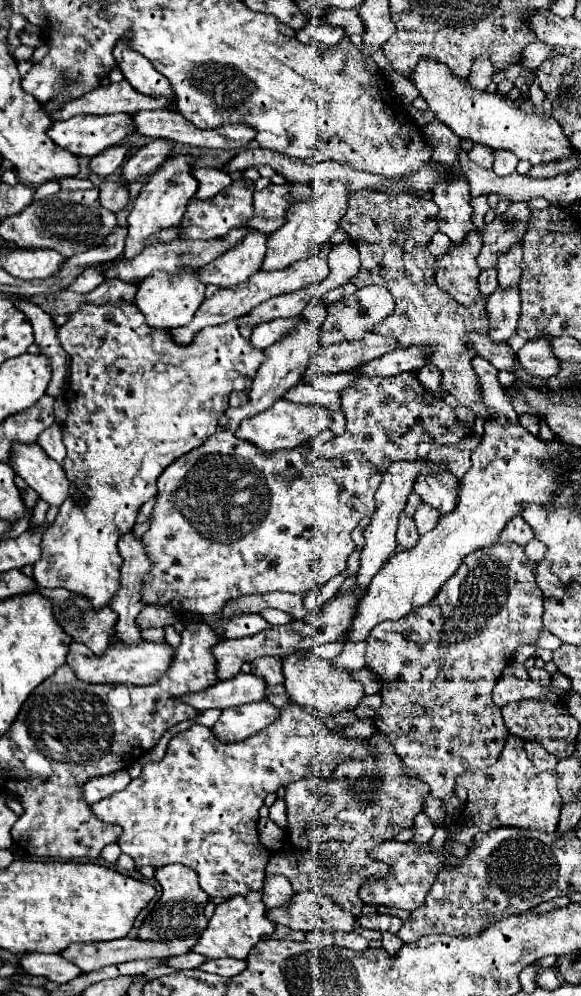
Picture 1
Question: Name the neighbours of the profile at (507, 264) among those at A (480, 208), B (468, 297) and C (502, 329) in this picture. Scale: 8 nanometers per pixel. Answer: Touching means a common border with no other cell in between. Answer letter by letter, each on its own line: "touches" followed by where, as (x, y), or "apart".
A: apart
B: apart
C: touches (507, 288)

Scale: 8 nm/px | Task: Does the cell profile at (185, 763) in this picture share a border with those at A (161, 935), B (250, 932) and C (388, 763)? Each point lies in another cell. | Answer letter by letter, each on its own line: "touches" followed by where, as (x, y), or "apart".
A: touches (192, 870)
B: touches (244, 893)
C: touches (335, 768)

